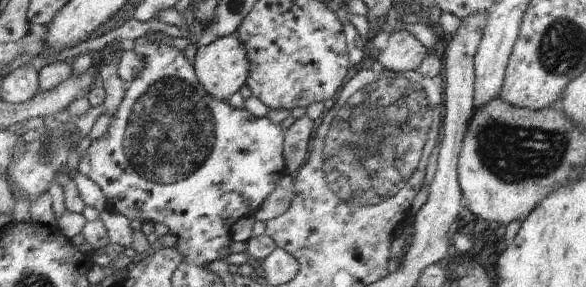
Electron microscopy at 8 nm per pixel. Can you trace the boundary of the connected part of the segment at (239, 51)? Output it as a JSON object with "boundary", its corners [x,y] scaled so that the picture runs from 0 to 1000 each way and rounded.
{"boundary":[[[381,125],[360,153],[341,160],[331,199],[331,237],[353,324],[374,348],[389,348],[420,296],[427,251],[427,206],[420,164],[406,129]]]}

